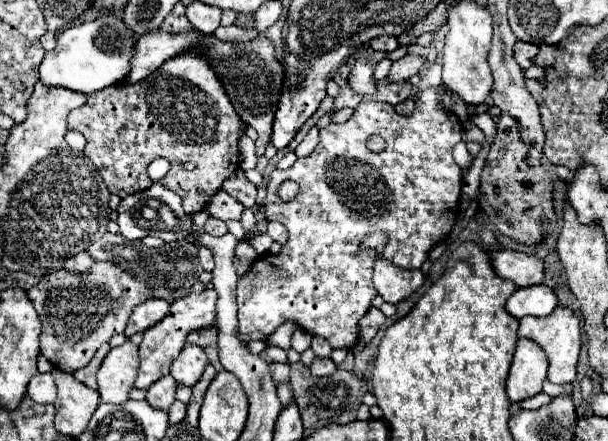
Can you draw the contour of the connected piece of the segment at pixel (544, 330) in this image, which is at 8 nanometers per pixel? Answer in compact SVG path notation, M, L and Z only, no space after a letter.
M557 306L557 310L547 318L521 318L519 338L533 340L545 350L549 360L549 372L547 372L549 382L567 384L575 380L575 368L577 368L577 358L581 348L581 324L579 318L569 308Z

